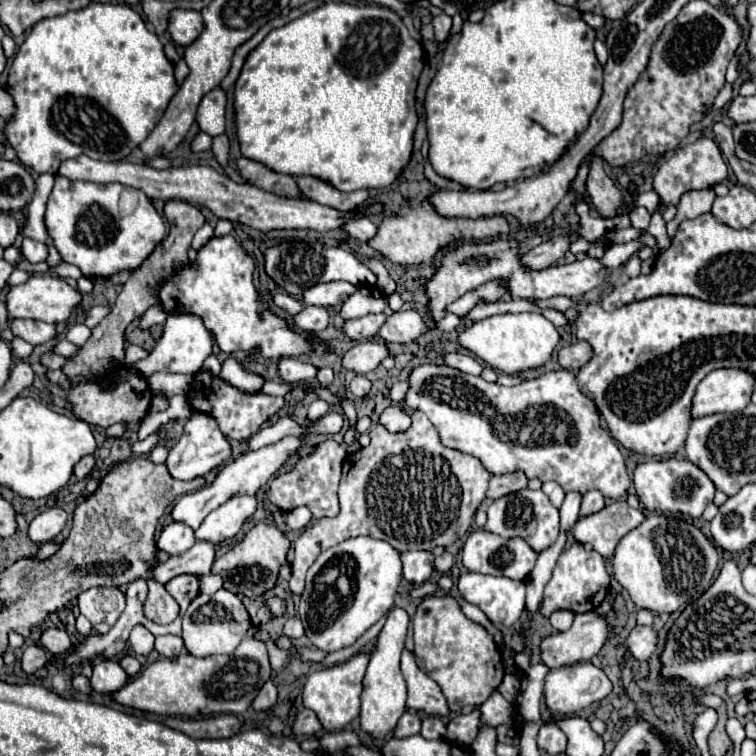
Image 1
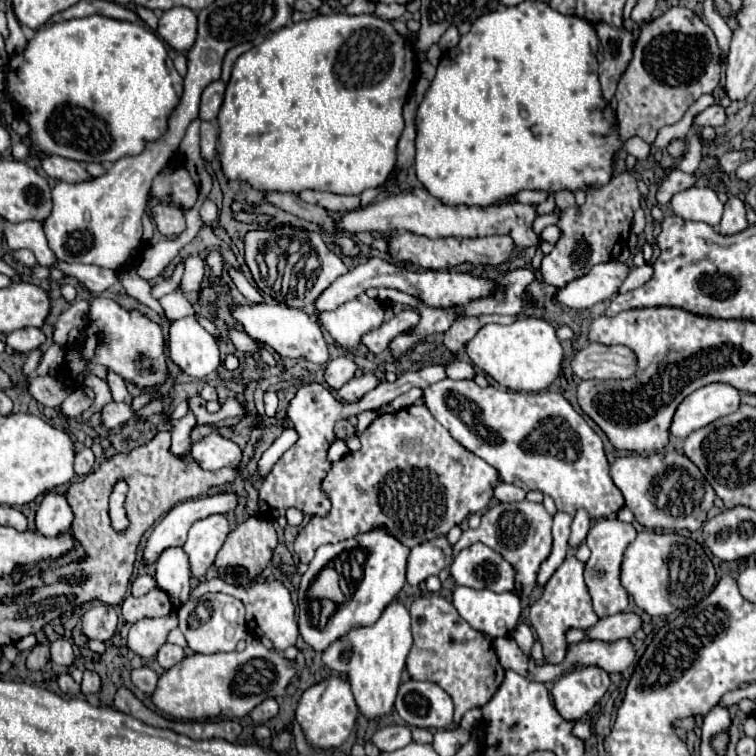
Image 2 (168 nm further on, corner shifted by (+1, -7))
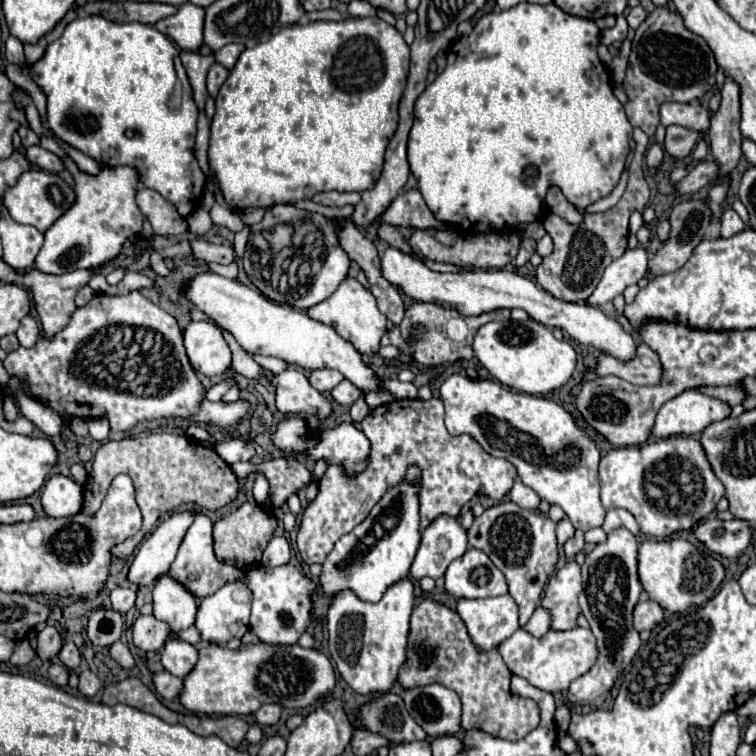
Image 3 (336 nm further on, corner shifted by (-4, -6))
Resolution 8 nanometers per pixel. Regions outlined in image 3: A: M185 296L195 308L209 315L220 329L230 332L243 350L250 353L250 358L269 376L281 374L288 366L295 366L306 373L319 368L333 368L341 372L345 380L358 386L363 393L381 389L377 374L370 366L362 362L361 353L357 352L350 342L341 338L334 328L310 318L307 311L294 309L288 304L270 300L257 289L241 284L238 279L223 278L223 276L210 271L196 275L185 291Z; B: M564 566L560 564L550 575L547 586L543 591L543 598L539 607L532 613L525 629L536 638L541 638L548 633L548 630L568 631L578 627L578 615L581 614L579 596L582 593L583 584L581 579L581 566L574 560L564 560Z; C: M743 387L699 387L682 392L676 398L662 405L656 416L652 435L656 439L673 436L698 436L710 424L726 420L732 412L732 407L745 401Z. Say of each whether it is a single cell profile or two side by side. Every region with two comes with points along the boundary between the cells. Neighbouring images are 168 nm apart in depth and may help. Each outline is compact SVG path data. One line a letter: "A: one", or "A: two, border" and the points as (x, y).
A: two, border (250, 353), (256, 352), (263, 355), (272, 355), (280, 358), (288, 365)
B: two, border (539, 607), (542, 607), (548, 613), (550, 629)
C: two, border (697, 389), (715, 397), (733, 405)

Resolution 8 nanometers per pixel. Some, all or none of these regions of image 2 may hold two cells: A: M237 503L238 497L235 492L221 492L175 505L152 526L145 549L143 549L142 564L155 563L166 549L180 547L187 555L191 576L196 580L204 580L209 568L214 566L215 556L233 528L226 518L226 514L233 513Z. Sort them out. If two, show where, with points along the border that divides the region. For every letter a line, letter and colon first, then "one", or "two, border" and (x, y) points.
A: two, border (225, 515), (223, 513), (216, 513), (199, 518), (188, 529), (182, 547)

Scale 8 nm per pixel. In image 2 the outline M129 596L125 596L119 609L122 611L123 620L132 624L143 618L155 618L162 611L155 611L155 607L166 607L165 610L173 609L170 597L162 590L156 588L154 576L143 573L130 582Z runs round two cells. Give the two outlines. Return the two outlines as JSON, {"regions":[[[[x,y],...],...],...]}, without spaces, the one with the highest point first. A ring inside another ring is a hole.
{"regions":[[[[143,573],[130,582],[130,595],[133,597],[141,597],[142,595],[147,594],[151,589],[156,588],[156,581],[154,576]]],[[[157,588],[151,589],[141,597],[133,597],[130,594],[127,597],[125,596],[119,609],[122,611],[124,622],[132,624],[143,618],[160,616],[162,611],[159,611],[159,609],[155,611],[155,607],[166,607],[165,610],[173,609],[170,597],[167,597],[162,590]]]]}

